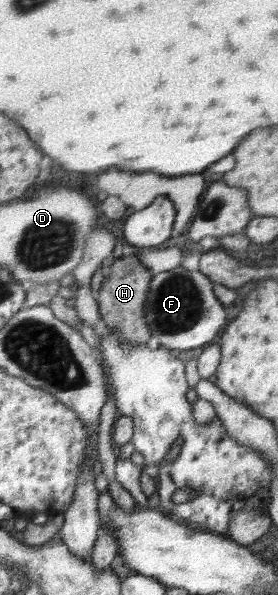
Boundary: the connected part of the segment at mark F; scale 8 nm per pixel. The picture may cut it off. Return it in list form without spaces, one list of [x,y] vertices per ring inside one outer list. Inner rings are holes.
[[[182,266],[153,275],[148,299],[145,303],[146,313],[144,314],[146,314],[146,320],[148,320],[149,330],[154,332],[154,337],[156,337],[160,347],[174,350],[177,353],[188,351],[188,349],[196,349],[196,347],[201,350],[202,345],[206,345],[208,341],[212,341],[216,337],[216,333],[226,323],[226,311],[214,295],[213,285],[213,280],[209,276],[200,271],[188,271]]]

